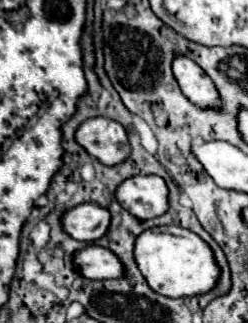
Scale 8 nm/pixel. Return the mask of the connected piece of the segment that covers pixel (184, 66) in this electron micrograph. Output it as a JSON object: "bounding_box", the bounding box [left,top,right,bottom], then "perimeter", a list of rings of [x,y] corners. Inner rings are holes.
{"bounding_box":[173,55,217,107],"perimeter":[[[177,55],[173,59],[173,75],[189,101],[197,107],[217,105],[217,89],[209,75],[189,57]]]}

